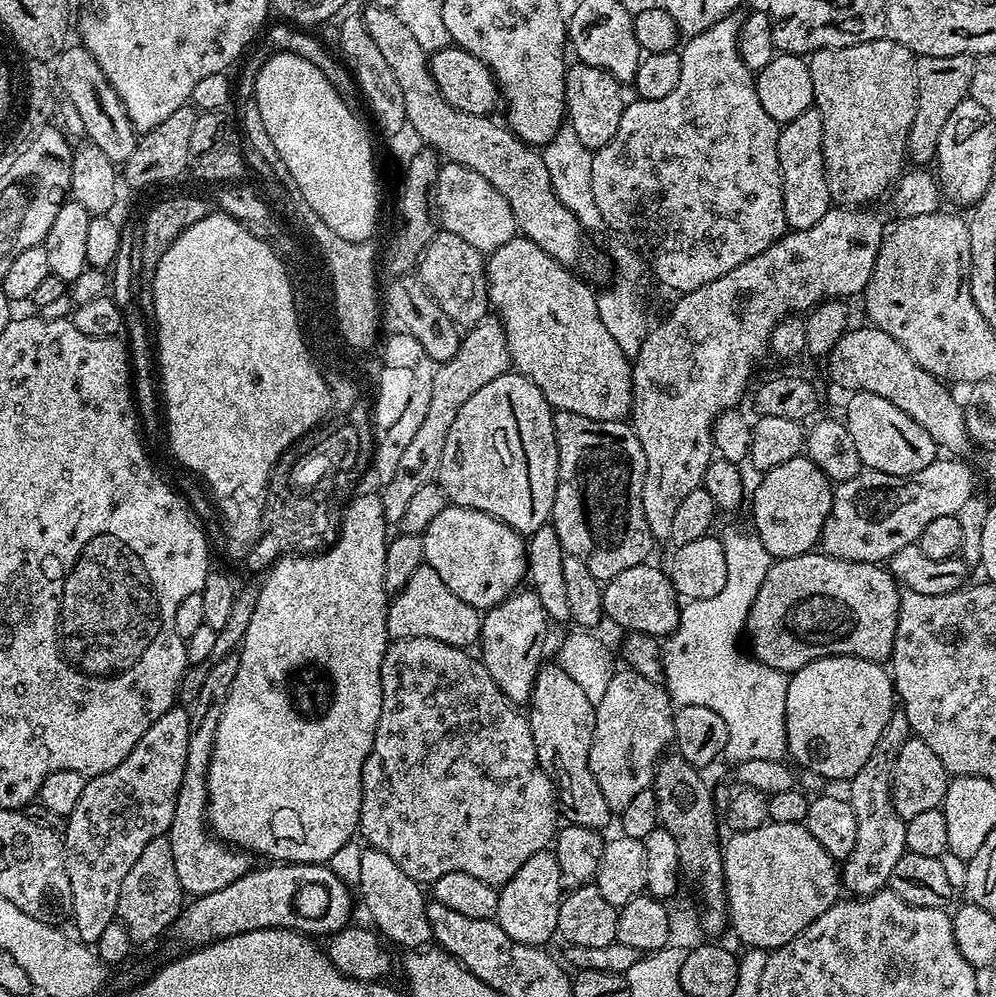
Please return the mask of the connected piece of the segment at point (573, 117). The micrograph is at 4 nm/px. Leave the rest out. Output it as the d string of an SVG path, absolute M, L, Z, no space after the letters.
M579 62L567 65L564 73L566 123L574 128L582 146L595 150L606 146L606 142L610 142L610 138L614 138L626 103L626 97L620 91L622 91L620 81L610 74L606 74L606 70L598 70L598 66Z

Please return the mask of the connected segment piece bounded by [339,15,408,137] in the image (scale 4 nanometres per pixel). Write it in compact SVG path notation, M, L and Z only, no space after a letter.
M345 15L339 21L339 23L341 22L341 53L339 52L339 55L342 57L342 63L356 80L363 103L366 105L367 110L369 108L372 111L377 126L384 131L383 135L390 137L398 134L399 128L408 122L406 118L406 102L402 102L402 86L398 86L398 78L394 78L390 66L386 66L386 58L382 58L378 46L374 43L374 38L370 38L370 32L366 30L363 19L359 15L347 16Z

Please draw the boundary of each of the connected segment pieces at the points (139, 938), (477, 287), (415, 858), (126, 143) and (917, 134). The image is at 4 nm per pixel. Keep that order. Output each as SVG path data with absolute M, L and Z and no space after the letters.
M167 835L154 838L154 842L138 854L138 862L130 866L130 874L122 881L116 911L119 923L126 926L133 945L148 944L167 933L185 904L186 893L178 882L178 870L174 870L174 850L170 850Z
M443 230L435 233L419 259L418 279L440 309L461 329L467 330L482 317L489 315L485 253L470 246L470 242L462 242L458 234L450 234Z
M406 638L392 640L382 658L380 681L382 682L382 714L378 718L378 726L374 734L374 746L364 763L362 773L362 802L360 803L359 835L368 839L371 847L382 854L394 858L402 870L410 878L414 878L421 886L431 885L433 880L442 878L442 874L474 874L474 878L482 878L482 882L499 886L510 882L514 874L530 854L545 851L555 841L558 831L558 801L552 780L544 771L536 757L534 738L528 725L528 717L517 705L502 694L498 682L490 678L490 670L486 670L483 659L472 657L471 651L455 648L446 642L438 642L434 638Z
M83 46L72 47L65 47L54 61L54 75L59 91L62 96L64 91L65 98L72 103L72 108L76 111L85 134L88 135L85 137L94 146L98 146L98 150L102 150L102 154L106 154L112 164L122 166L126 158L134 154L138 133L133 128L114 86L106 78L106 74L102 74L98 62L94 62L94 58Z
M922 56L916 62L918 98L914 110L914 122L908 135L907 159L916 166L928 166L935 161L938 138L946 118L954 111L958 102L969 99L970 78L974 78L976 60L971 56Z

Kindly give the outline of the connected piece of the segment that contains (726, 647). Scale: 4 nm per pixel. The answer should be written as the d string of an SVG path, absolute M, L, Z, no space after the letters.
M749 529L728 530L721 540L726 550L726 586L714 598L690 600L681 607L678 626L662 644L662 684L673 705L707 706L722 717L728 731L727 759L784 760L788 756L784 715L789 677L753 658L741 644L748 611L774 558Z

